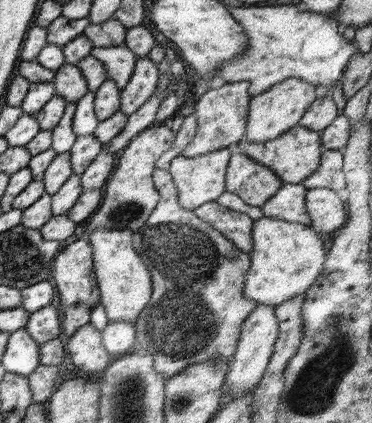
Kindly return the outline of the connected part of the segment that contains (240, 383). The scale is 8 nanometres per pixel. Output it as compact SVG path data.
M258 304L241 325L236 352L227 363L229 369L226 373L225 389L230 390L230 399L256 389L256 385L264 377L270 358L274 353L274 345L279 337L279 322L272 306Z

